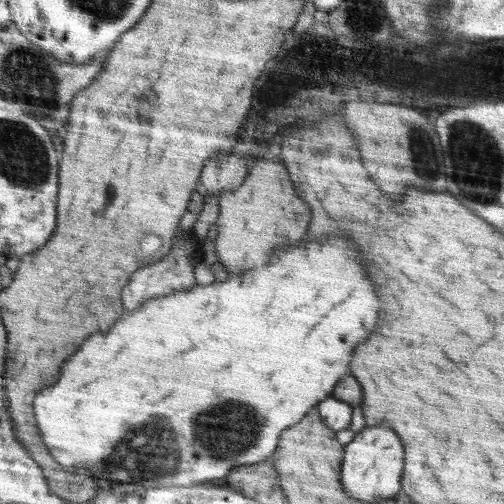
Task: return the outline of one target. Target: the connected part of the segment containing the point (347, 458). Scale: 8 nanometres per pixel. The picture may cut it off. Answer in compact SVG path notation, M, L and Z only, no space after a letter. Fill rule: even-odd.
M386 424L365 426L344 447L340 483L350 497L362 502L378 503L394 498L396 492L400 490L402 466L404 466L404 446L398 434Z

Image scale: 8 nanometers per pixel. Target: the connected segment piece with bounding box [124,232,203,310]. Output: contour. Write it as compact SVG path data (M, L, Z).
M182 232L182 237L176 242L172 242L168 256L150 264L148 268L140 268L136 276L132 276L132 284L124 288L124 304L128 304L128 310L136 310L142 303L146 303L148 298L154 298L174 291L182 291L196 285L194 278L194 268L201 263L203 241L197 239L193 232Z

